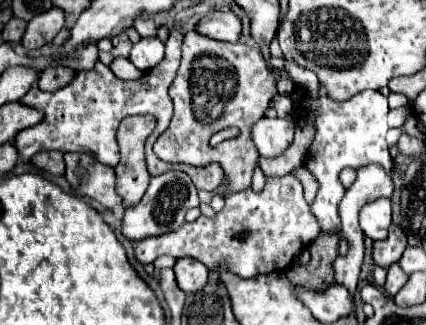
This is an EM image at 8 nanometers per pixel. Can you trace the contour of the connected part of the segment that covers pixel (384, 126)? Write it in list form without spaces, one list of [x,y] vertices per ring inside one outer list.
[[[296,89],[292,93],[292,99],[298,117],[310,115],[312,109],[316,115],[316,137],[308,149],[308,157],[304,159],[304,167],[310,169],[320,183],[318,195],[312,203],[312,211],[320,221],[322,233],[336,231],[340,235],[338,203],[344,197],[346,189],[340,183],[338,173],[347,167],[357,170],[370,163],[384,167],[386,173],[392,171],[392,157],[388,153],[388,145],[384,139],[388,131],[388,123],[386,123],[388,99],[380,91],[362,91],[350,97],[348,101],[334,101],[328,99],[328,95],[322,91],[318,101],[310,101],[310,97],[302,89]]]

